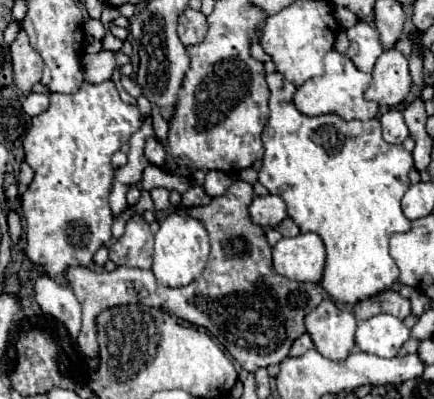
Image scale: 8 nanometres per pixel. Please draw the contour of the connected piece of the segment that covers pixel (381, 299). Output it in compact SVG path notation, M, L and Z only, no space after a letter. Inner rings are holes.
M383 291L375 297L359 301L353 311L357 319L371 319L373 315L379 315L379 313L389 313L399 319L405 319L411 315L411 303L409 299L401 297L395 291Z

